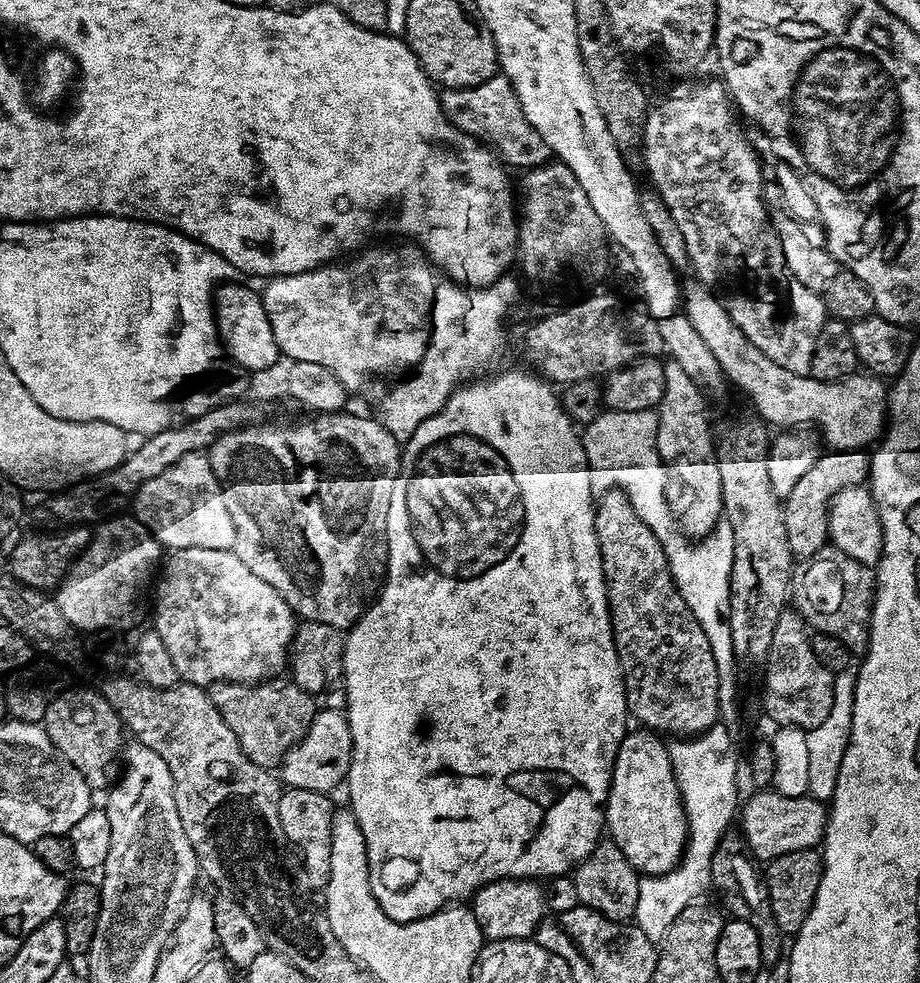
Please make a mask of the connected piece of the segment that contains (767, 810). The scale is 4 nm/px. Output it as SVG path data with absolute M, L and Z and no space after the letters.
M756 790L753 793L739 809L738 828L749 853L757 861L767 862L791 852L807 852L823 841L828 825L828 808L821 801L810 795L790 798L774 790Z

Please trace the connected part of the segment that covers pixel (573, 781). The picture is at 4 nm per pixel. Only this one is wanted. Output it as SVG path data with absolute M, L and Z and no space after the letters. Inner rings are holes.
M504 372L504 373L502 373L502 374L501 374L501 376L496 376L496 377L494 377L494 378L493 378L493 380L492 380L492 381L490 381L490 382L489 382L489 384L478 384L478 383L482 383L482 382L468 382L468 383L465 383L465 384L464 384L464 385L463 385L463 386L460 386L460 387L458 387L458 388L456 388L456 390L455 390L455 392L454 392L454 393L452 393L452 396L451 396L451 397L449 397L449 399L448 399L448 401L446 401L446 402L445 402L445 404L444 404L444 406L443 406L443 408L442 408L442 409L440 409L440 411L438 411L438 412L436 412L436 413L434 413L434 414L433 414L433 416L430 416L430 417L428 417L428 418L426 418L426 419L425 419L425 420L424 420L424 421L422 421L422 423L421 423L421 424L420 424L420 425L418 425L418 427L417 427L417 429L416 429L416 430L414 430L414 432L413 432L413 436L412 436L412 437L411 437L411 438L410 438L410 439L409 439L409 440L408 440L408 442L407 442L407 443L406 443L406 447L405 447L405 448L404 448L404 449L403 449L403 452L402 452L402 459L401 459L401 461L400 461L400 472L399 472L399 473L398 473L398 475L397 475L397 476L396 476L396 481L395 481L395 482L394 482L394 494L390 494L390 514L386 514L386 538L387 538L387 539L388 539L388 575L387 575L387 576L385 576L385 577L384 577L384 583L383 583L383 585L382 585L382 587L381 587L381 589L380 589L380 594L379 594L379 596L377 596L377 597L376 597L376 599L375 599L375 600L373 600L373 601L372 601L372 604L371 604L371 605L370 605L370 606L369 606L369 608L368 608L368 610L367 610L367 611L366 611L366 612L364 612L364 613L363 613L363 614L362 614L362 618L361 618L361 619L360 619L360 620L359 620L359 622L357 622L357 624L354 624L354 625L352 625L352 627L351 627L351 628L349 628L349 629L347 629L347 632L346 632L346 635L345 635L345 637L344 637L344 671L343 671L343 677L342 677L342 687L343 687L343 689L344 689L344 692L345 692L345 694L346 694L346 698L347 698L347 699L348 699L348 707L347 707L347 709L346 709L346 715L347 715L347 718L348 718L348 721L349 721L349 722L350 722L350 732L351 732L351 734L352 734L352 762L351 762L351 764L350 764L350 770L349 770L349 771L348 771L348 779L347 779L347 781L346 781L346 789L347 789L347 788L348 788L348 796L349 796L349 798L350 798L350 799L352 799L352 804L350 804L350 811L351 811L351 812L352 812L352 813L353 813L353 814L354 814L354 818L355 818L355 819L356 819L356 821L357 821L357 822L358 822L358 826L359 826L359 827L360 827L360 829L361 829L361 830L362 830L362 834L363 834L363 835L364 835L364 841L365 841L365 842L366 842L366 854L367 854L367 855L368 855L368 885L369 885L369 886L371 886L371 887L372 887L372 893L373 893L373 894L374 894L374 898L375 898L375 899L376 899L376 901L377 901L377 902L378 902L378 906L382 906L382 910L386 910L386 914L387 914L387 915L388 915L388 916L389 916L389 917L390 917L390 918L394 918L394 919L395 919L395 920L397 920L397 921L398 921L398 922L402 922L402 923L403 923L403 924L405 924L405 923L406 923L406 922L410 922L410 921L411 921L411 920L421 920L421 919L422 919L422 918L426 918L426 917L427 917L427 916L429 916L429 915L430 915L430 914L434 914L434 913L435 913L435 912L437 912L437 910L439 910L439 908L446 908L446 907L449 907L449 905L451 905L451 904L452 904L452 903L453 903L453 902L464 902L464 901L467 901L467 900L468 900L468 899L469 899L469 898L471 898L471 897L473 897L473 896L475 896L475 895L476 895L476 891L477 891L477 890L478 890L478 889L479 889L479 888L481 888L481 887L482 887L482 886L486 886L486 885L487 885L487 884L492 884L492 883L494 883L494 881L495 881L495 880L511 880L511 879L514 879L514 880L536 880L536 879L537 879L537 878L547 878L547 877L550 877L550 876L566 876L566 875L569 875L569 873L571 873L571 872L572 872L572 871L573 871L573 870L574 870L574 869L575 869L575 868L576 868L576 867L578 867L578 865L580 865L580 863L581 863L581 862L582 862L582 861L583 861L583 860L585 860L585 859L586 859L586 858L587 858L587 857L588 857L588 856L589 856L589 855L590 855L590 853L591 853L591 852L592 852L592 851L593 851L593 850L594 850L594 846L595 846L595 845L596 845L596 844L598 844L598 843L600 843L600 841L601 841L601 839L602 839L602 833L603 833L603 832L604 832L604 831L605 831L605 828L606 828L606 825L605 825L605 822L604 822L604 809L605 809L605 807L606 807L606 805L607 805L607 802L608 802L608 791L609 791L609 790L610 790L610 786L611 786L611 785L612 785L612 767L613 767L613 766L614 766L614 762L615 762L615 761L616 761L616 755L617 755L617 754L618 754L618 750L619 750L619 749L620 749L620 744L621 744L621 743L622 743L622 741L624 741L624 738L625 738L625 735L626 735L626 733L627 733L627 732L628 732L628 731L629 731L629 728L630 728L630 725L628 725L628 720L629 720L629 721L630 721L630 713L629 713L629 711L628 711L628 699L627 699L627 698L626 698L626 690L625 690L625 689L624 689L624 675L623 675L623 674L622 674L622 670L621 670L621 669L620 669L620 659L619 659L619 658L618 658L618 654L617 654L617 653L616 653L616 643L615 643L615 642L614 642L614 638L613 638L613 637L612 637L612 619L611 619L611 618L610 618L610 614L609 614L609 613L608 613L608 595L607 595L607 594L606 594L606 582L605 582L605 581L604 581L604 571L603 571L603 570L602 570L602 554L601 554L601 553L600 553L600 547L599 547L599 546L598 546L598 534L597 534L597 533L596 533L596 530L595 530L595 514L596 514L596 504L595 504L595 503L594 503L594 496L593 496L593 498L592 498L592 479L594 479L594 473L593 473L593 471L592 471L592 469L591 469L591 468L589 468L589 466L588 466L588 459L587 459L587 458L586 458L586 454L585 454L585 453L584 453L584 445L583 445L583 443L582 443L582 440L581 440L581 437L580 437L580 436L579 436L579 435L577 435L577 433L576 433L576 436L575 436L575 434L574 434L574 433L572 433L572 431L574 431L574 425L573 425L573 423L572 423L572 420L571 420L571 419L570 419L570 417L568 417L568 416L567 416L567 414L566 414L566 413L565 413L565 412L564 412L564 410L563 410L563 408L562 408L562 407L561 407L561 401L560 401L560 400L559 400L559 399L558 399L558 396L557 396L557 393L556 393L556 392L555 392L555 394L554 394L554 393L552 393L552 392L548 392L548 388L547 388L547 386L546 386L546 385L544 385L544 384L539 384L539 382L538 382L538 381L536 381L536 380L535 380L535 378L534 378L534 377L532 377L532 376L526 376L526 375L525 375L525 374L524 374L524 373L522 373L522 372Z

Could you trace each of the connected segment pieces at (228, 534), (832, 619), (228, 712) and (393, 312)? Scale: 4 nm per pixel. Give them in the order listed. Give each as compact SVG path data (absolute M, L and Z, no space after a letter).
M207 455L183 456L158 478L150 478L137 490L130 508L136 511L135 519L145 524L165 549L234 549L234 518L230 518L230 506L226 506L224 485L218 482Z
M826 546L795 569L790 604L809 629L837 636L849 652L860 654L868 646L868 623L872 617L872 598L875 595L873 569L842 554L842 550Z
M288 678L262 680L259 684L233 684L230 680L221 680L218 684L207 685L206 691L214 702L214 706L222 714L226 726L230 726L230 730L234 730L234 738L238 738L246 758L250 758L250 762L269 770L275 769L284 759L284 755L291 748L295 748L296 743L308 733L308 727L311 726L312 719L316 717L318 711L318 704L315 704L317 701L314 696L306 690L300 689Z
M412 246L412 249L404 252L390 252L388 250L374 250L368 254L362 254L350 262L336 262L331 265L324 265L321 268L300 272L298 275L284 275L271 277L261 291L263 308L270 319L271 330L274 331L275 341L278 342L280 353L288 356L292 360L306 361L320 365L323 369L333 374L341 384L347 389L356 388L363 391L370 384L372 372L382 370L404 370L411 369L418 365L425 354L430 337L430 312L434 300L437 277L434 278L435 271L430 265L428 258L420 251L419 247Z

